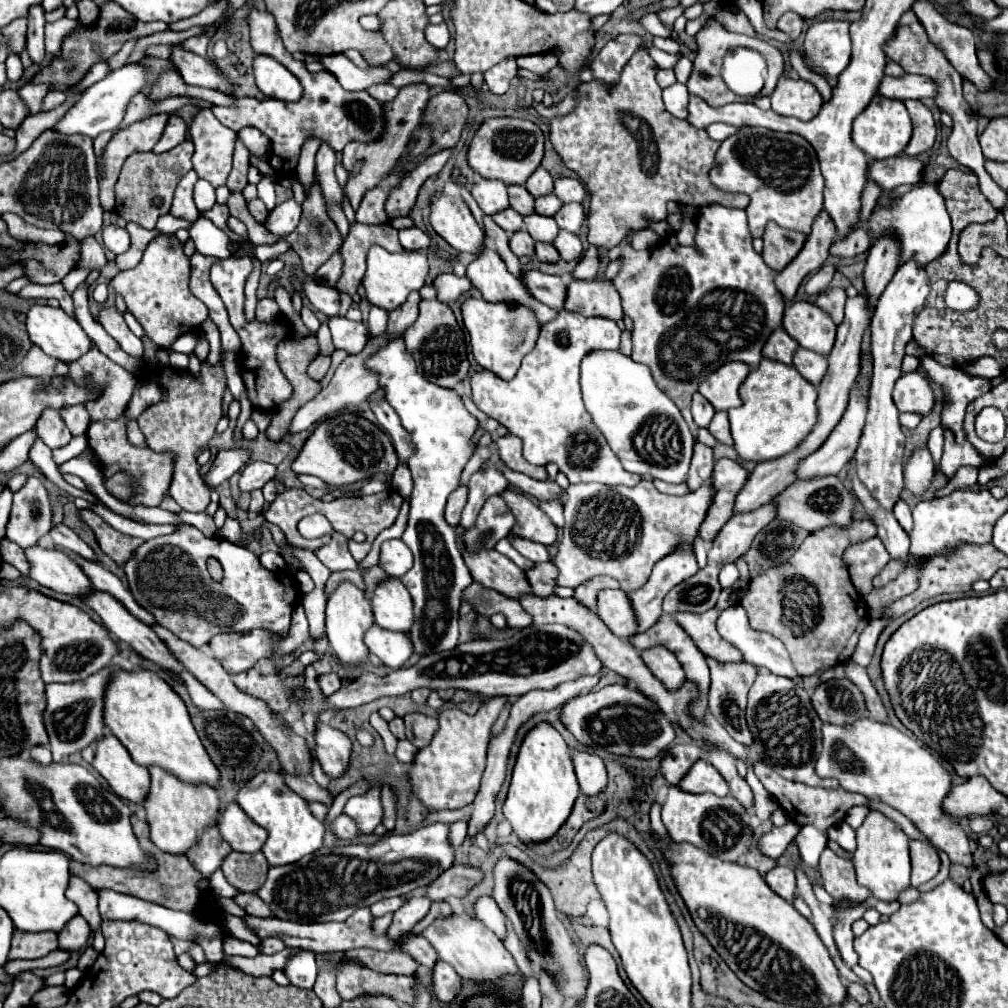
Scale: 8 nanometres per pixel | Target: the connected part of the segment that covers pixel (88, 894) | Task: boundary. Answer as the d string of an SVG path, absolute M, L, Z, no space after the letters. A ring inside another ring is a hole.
M71 875L65 895L79 907L79 915L85 917L85 921L91 925L91 929L97 929L101 925L101 917L97 911L97 893L87 881Z

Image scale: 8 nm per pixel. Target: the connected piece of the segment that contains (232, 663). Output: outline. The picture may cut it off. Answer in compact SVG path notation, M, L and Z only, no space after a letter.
M295 607L293 611L293 625L289 629L289 635L287 637L277 637L273 633L265 633L263 629L253 629L253 631L247 631L247 633L219 633L211 639L211 651L215 653L215 657L219 659L219 663L223 665L223 669L227 673L243 673L247 669L251 669L259 659L265 659L265 657L273 657L273 655L289 655L293 653L301 643L305 643L305 639L309 637L309 627L307 627L307 617L303 613L303 607Z

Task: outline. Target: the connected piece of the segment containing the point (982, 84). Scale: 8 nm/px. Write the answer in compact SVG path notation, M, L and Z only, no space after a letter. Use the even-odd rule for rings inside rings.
M917 1L917 3L913 5L913 13L919 17L921 25L925 27L925 31L927 31L927 35L929 35L929 41L943 51L943 55L947 57L947 61L957 69L957 73L959 73L963 79L971 81L979 91L991 91L991 89L995 89L995 81L981 69L981 65L979 65L979 61L977 61L977 55L975 55L975 37L973 37L973 33L971 33L969 29L959 27L959 25L949 23L947 19L943 19L943 17L939 15L939 11L937 11L929 1Z

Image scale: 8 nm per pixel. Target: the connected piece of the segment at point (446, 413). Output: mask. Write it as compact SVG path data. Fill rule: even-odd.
M371 309L369 313L369 337L387 337L383 345L365 361L365 367L379 375L379 387L385 391L385 399L401 417L405 431L411 435L415 453L409 457L409 469L413 475L411 513L409 525L401 541L411 549L415 565L401 577L401 583L413 597L415 621L409 631L415 653L431 655L449 651L457 645L459 629L459 605L463 591L473 583L471 573L463 561L461 549L455 541L455 531L449 529L443 511L447 497L457 489L463 465L473 455L471 437L479 427L477 419L465 409L461 397L453 389L441 389L425 381L415 367L413 357L407 353L401 335L387 333L389 313L385 309Z

